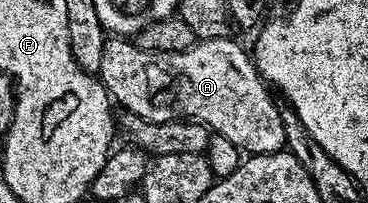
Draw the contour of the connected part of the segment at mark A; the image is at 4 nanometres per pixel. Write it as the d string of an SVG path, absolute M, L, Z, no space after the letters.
M233 37L202 39L181 51L151 51L151 59L155 63L155 71L167 71L171 75L171 84L167 87L175 87L175 91L171 91L171 99L183 107L183 111L179 111L182 118L205 124L218 138L223 137L247 155L268 155L284 150L287 138L278 104L273 103L272 92L260 77L248 50L246 53L235 40Z

